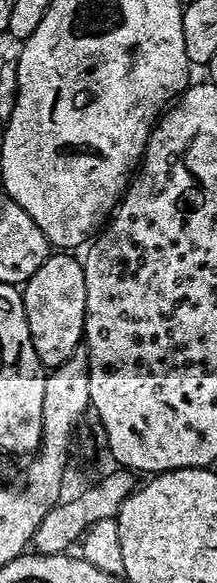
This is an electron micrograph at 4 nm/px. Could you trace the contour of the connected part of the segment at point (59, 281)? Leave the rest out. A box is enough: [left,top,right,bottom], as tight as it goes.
[21,252,87,368]

